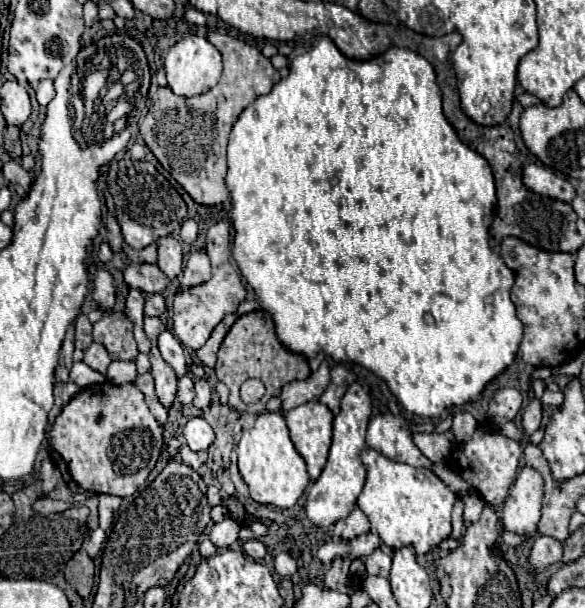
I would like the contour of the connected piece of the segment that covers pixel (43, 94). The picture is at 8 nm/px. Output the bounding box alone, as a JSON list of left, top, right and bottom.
[36,80,54,106]

